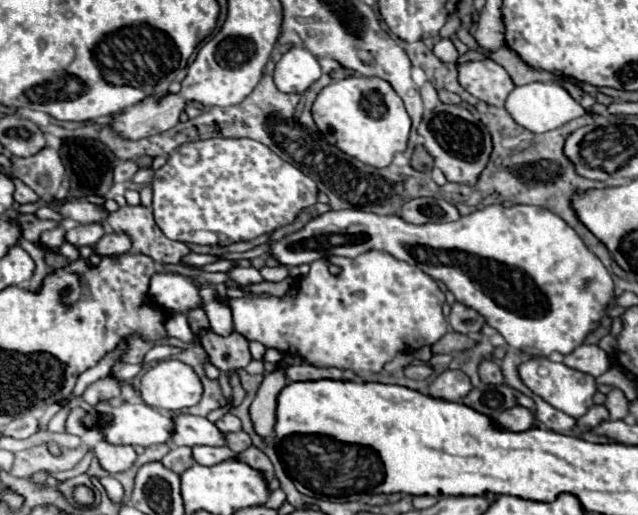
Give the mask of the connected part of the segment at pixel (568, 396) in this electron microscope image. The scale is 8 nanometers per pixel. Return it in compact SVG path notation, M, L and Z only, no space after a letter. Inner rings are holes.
M533 357L531 361L523 363L519 367L519 375L523 379L523 383L541 399L545 399L549 405L553 405L555 409L571 415L571 417L581 417L589 411L589 407L593 407L593 395L597 391L597 383L595 377L581 373L577 369L571 369L563 363L553 363L545 357ZM539 367L543 369L543 373L539 373Z

